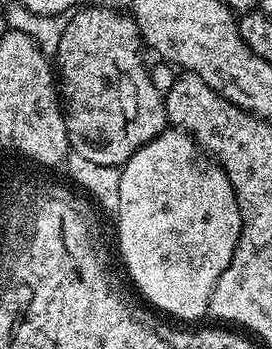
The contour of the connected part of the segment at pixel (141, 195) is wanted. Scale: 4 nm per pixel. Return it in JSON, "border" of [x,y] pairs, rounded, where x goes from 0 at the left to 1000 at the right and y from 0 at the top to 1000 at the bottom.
{"border":[[[614,367],[577,384],[441,484],[441,596],[426,616],[434,716],[478,782],[474,805],[489,828],[570,891],[629,914],[761,908],[779,837],[824,768],[853,756],[853,734],[890,662],[868,550],[838,504],[699,387],[651,367]]]}

